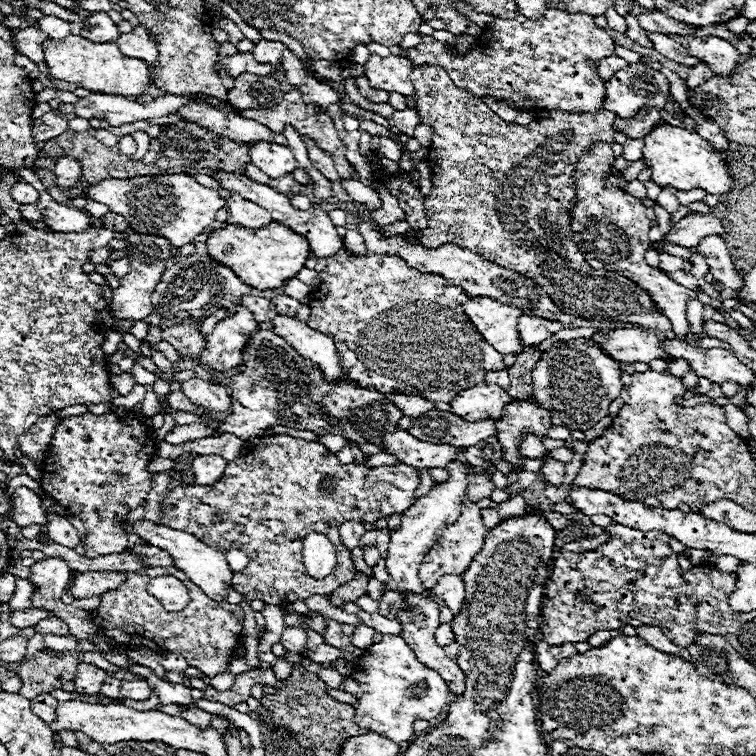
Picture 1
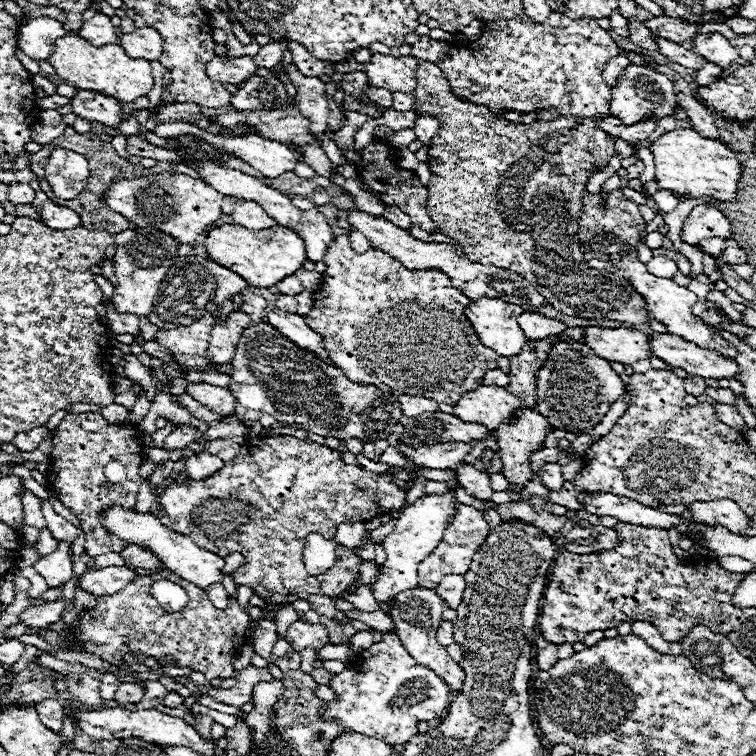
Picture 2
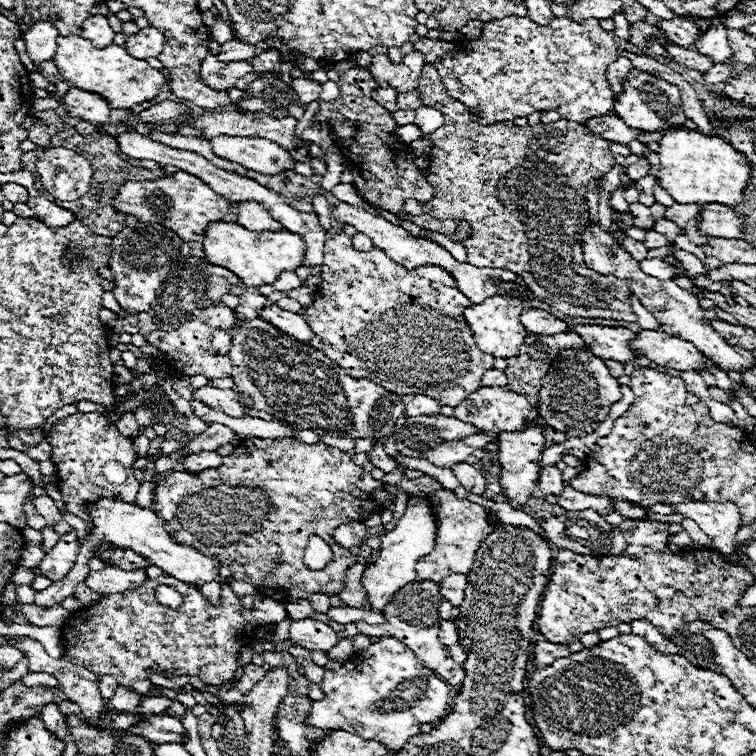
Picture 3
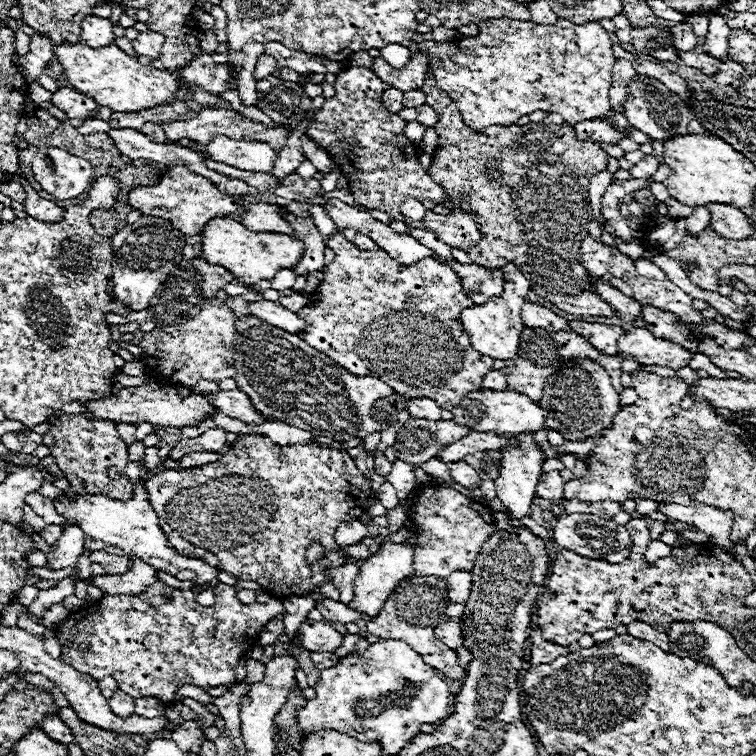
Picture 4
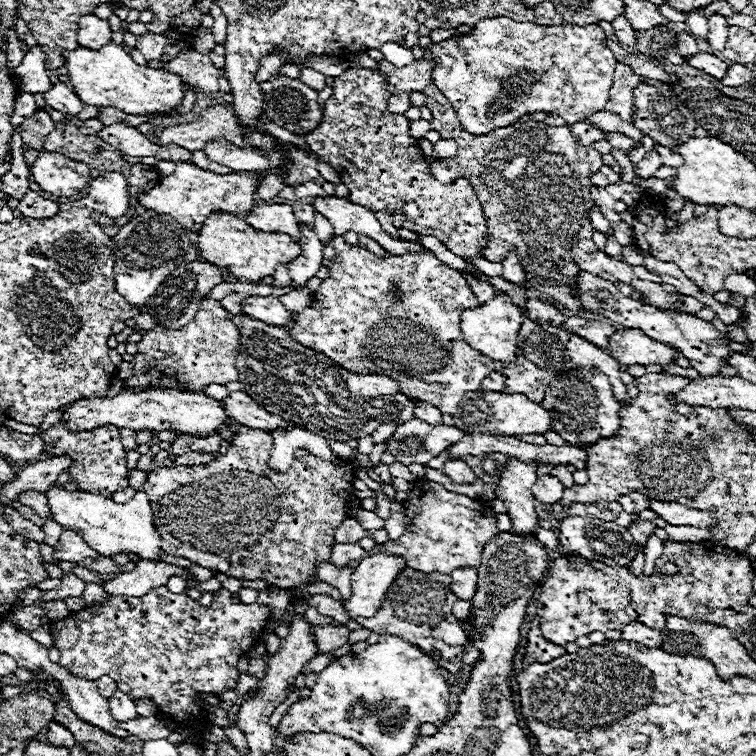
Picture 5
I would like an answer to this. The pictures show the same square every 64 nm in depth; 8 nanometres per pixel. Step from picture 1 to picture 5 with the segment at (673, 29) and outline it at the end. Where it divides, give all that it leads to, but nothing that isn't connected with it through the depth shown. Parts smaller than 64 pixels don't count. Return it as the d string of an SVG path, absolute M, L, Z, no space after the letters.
M678 34L678 54L682 54L682 58L688 58L692 54L698 54L698 46L696 40L690 34Z

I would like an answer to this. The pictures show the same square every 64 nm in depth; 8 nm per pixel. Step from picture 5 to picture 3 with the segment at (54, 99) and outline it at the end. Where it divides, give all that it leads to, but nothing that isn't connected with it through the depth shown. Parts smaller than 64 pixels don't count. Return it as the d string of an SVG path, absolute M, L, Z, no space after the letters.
M70 88L66 96L62 96L62 104L68 110L68 116L80 118L92 124L108 124L110 106L92 92L84 92L80 88Z

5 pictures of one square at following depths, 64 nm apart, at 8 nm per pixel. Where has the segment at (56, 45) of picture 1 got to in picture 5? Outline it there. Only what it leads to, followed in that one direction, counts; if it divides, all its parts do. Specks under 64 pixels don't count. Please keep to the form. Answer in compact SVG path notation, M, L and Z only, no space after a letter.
M114 42L106 44L100 50L90 50L82 46L76 48L74 52L64 50L64 56L70 86L76 90L76 94L86 106L112 106L134 116L150 116L150 114L164 116L174 108L182 106L186 86L178 74L140 66L122 50L122 46Z

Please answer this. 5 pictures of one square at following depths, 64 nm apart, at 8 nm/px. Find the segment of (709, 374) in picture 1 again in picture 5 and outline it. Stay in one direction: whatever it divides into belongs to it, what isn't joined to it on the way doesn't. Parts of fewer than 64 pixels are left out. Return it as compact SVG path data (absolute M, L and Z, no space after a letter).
M616 330L616 334L612 334L612 338L608 338L608 354L612 354L612 358L616 358L616 362L620 362L622 366L630 366L630 364L672 364L674 358L674 348L662 342L656 342L652 338L648 338L644 332L640 330Z

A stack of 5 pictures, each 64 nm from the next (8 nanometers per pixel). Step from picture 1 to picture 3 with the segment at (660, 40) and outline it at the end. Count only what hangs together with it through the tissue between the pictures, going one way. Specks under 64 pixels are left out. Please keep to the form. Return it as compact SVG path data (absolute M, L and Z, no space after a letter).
M666 44L670 56L674 62L686 66L686 68L692 68L692 70L698 70L698 72L704 72L708 70L708 66L712 66L712 58L706 58L704 54L700 52L694 52L694 50L686 50L682 46L676 46L676 44Z

